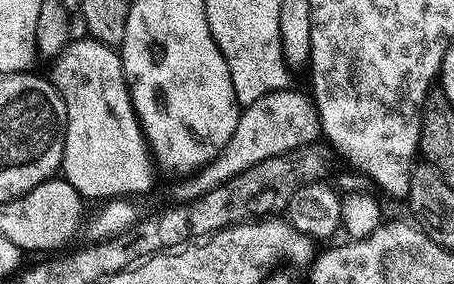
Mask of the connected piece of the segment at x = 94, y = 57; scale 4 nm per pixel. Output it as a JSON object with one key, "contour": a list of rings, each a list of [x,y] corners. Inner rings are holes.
{"contour":[[[70,40],[51,61],[53,86],[67,107],[60,176],[85,199],[125,199],[133,195],[129,193],[145,193],[153,185],[155,162],[129,98],[121,54],[102,41],[84,40]]]}

